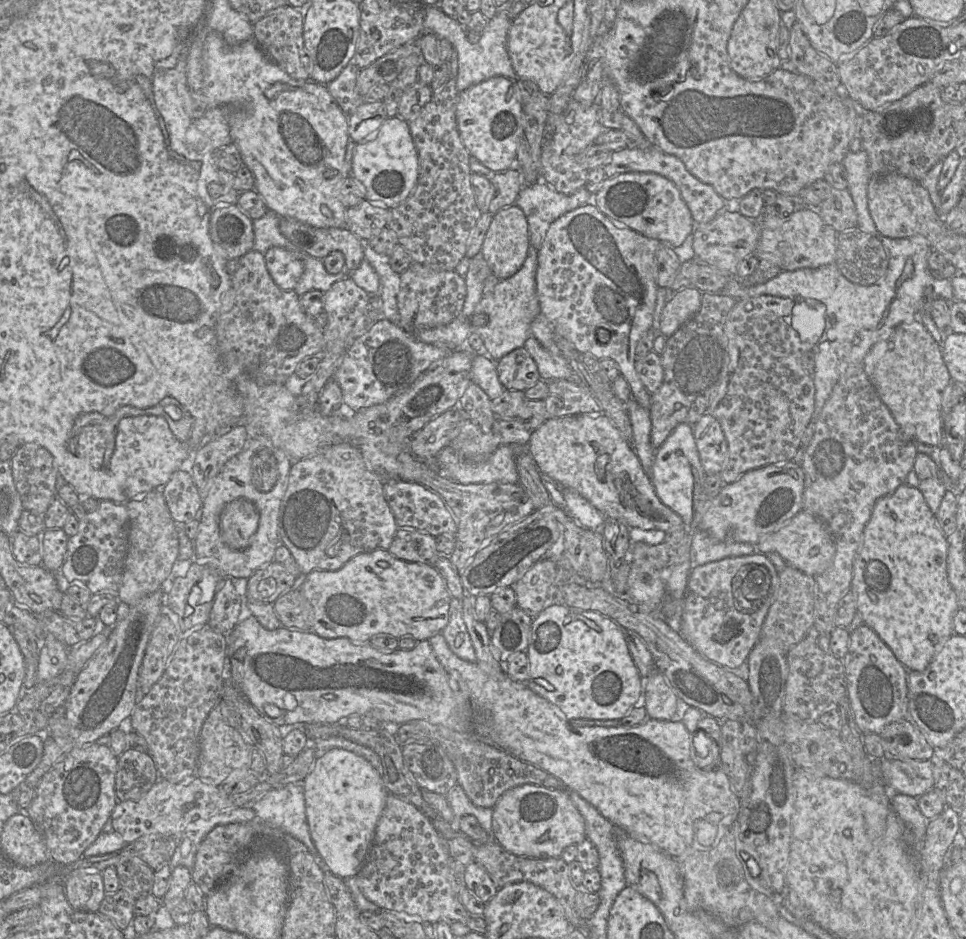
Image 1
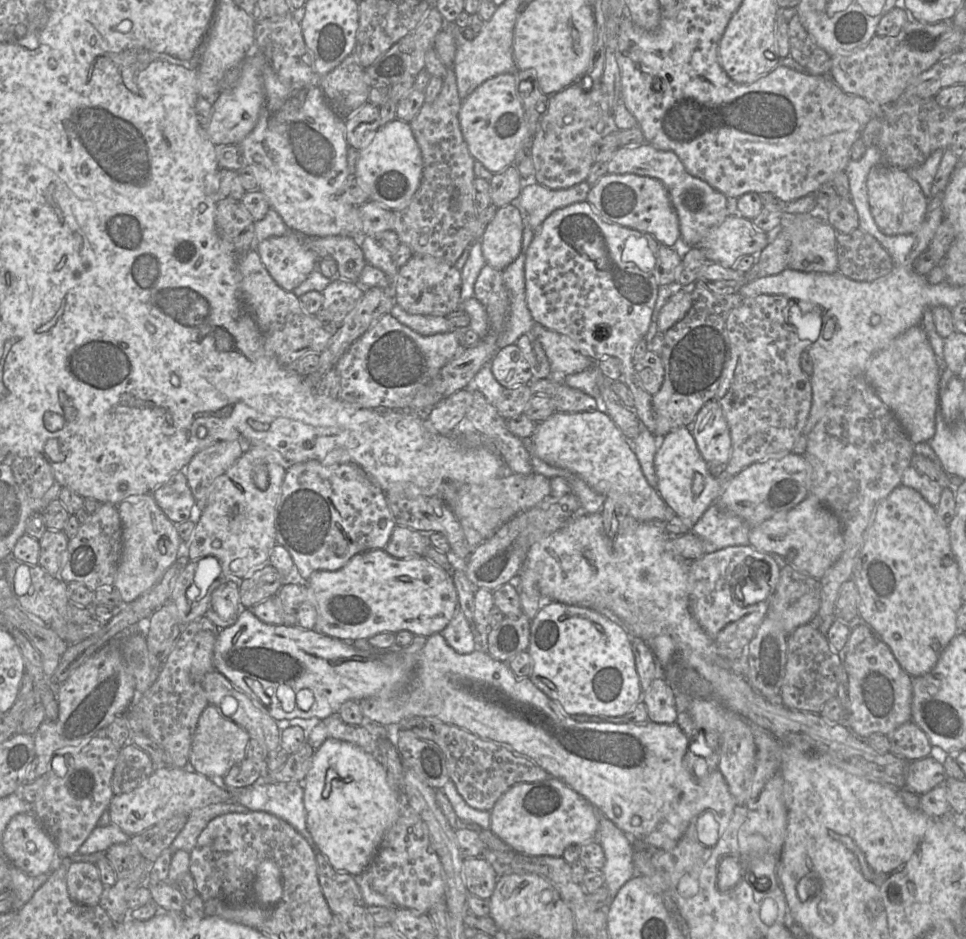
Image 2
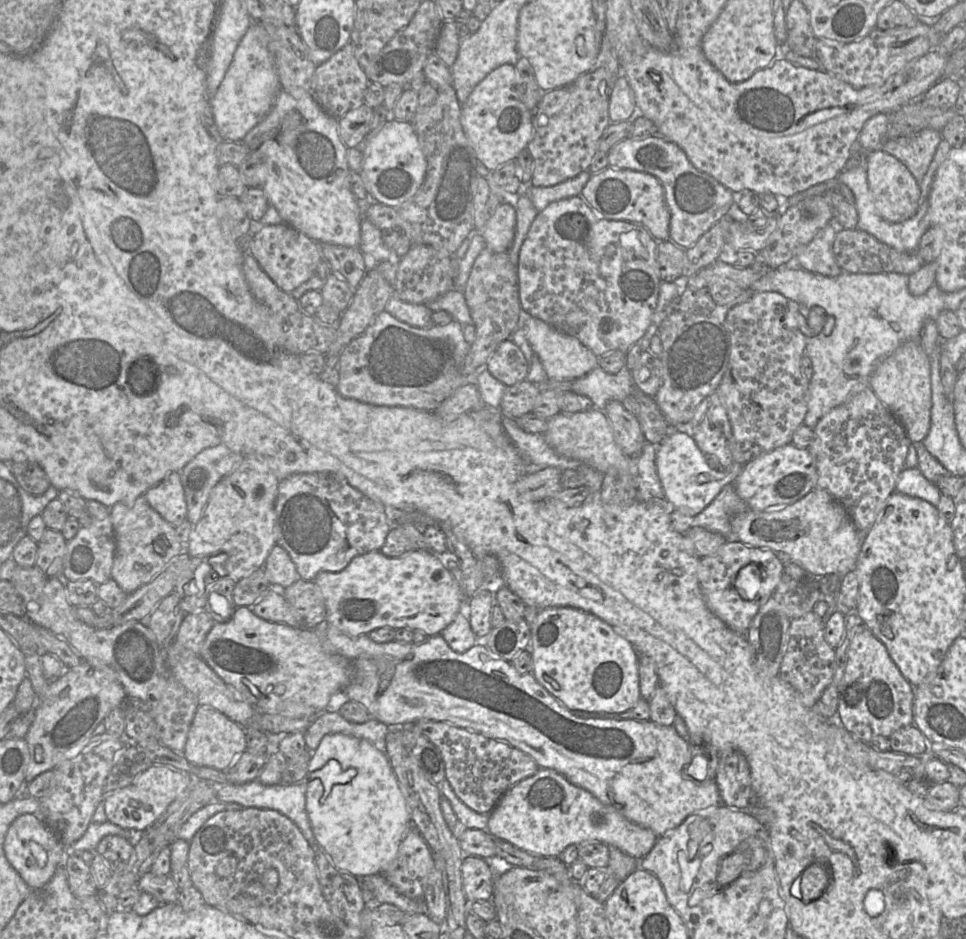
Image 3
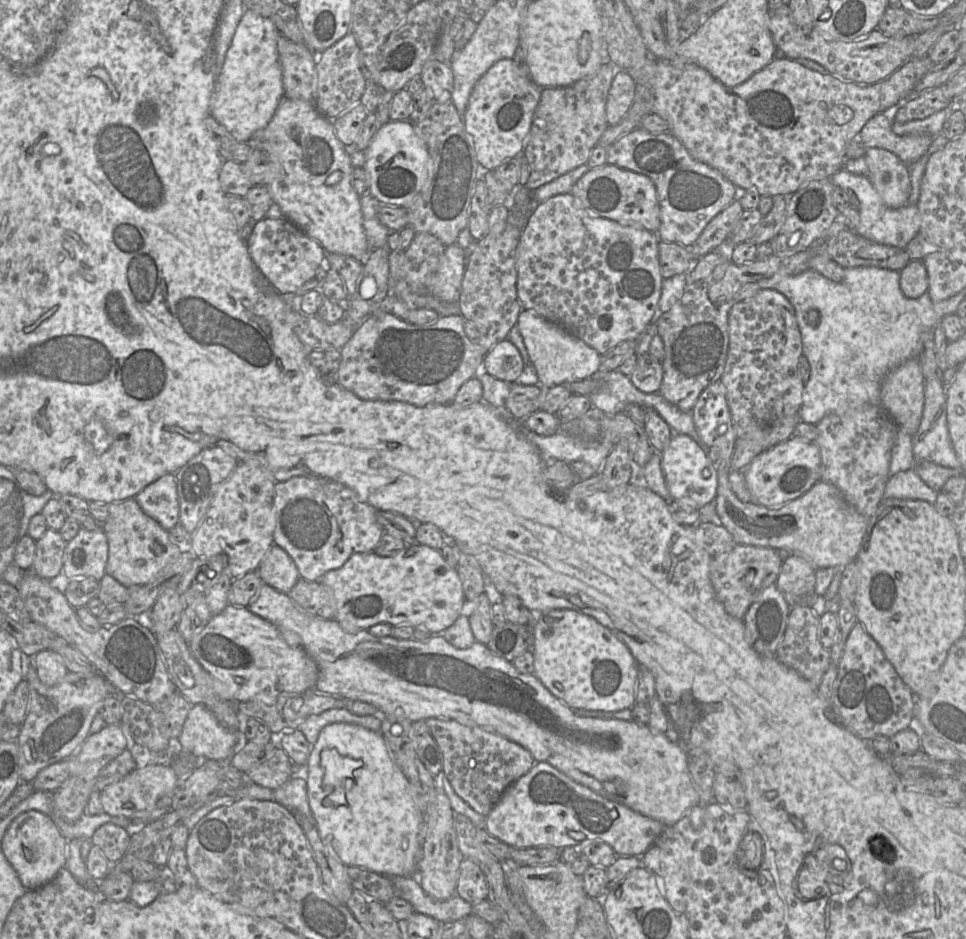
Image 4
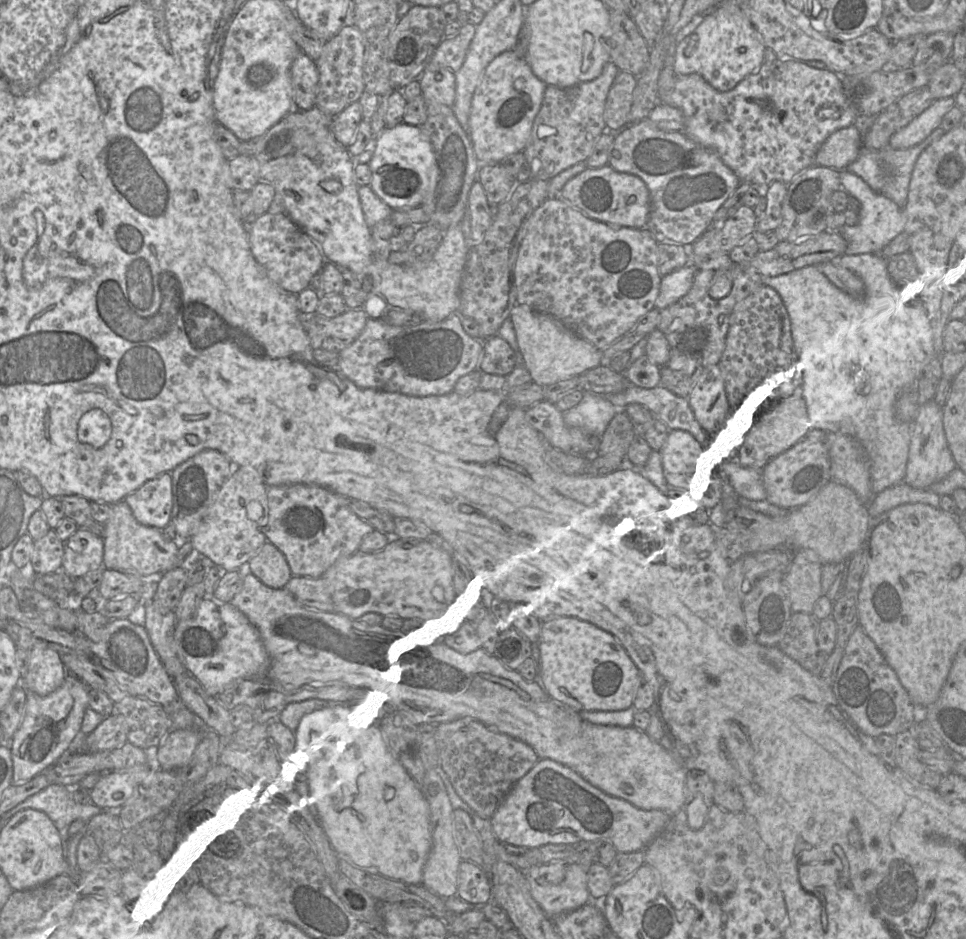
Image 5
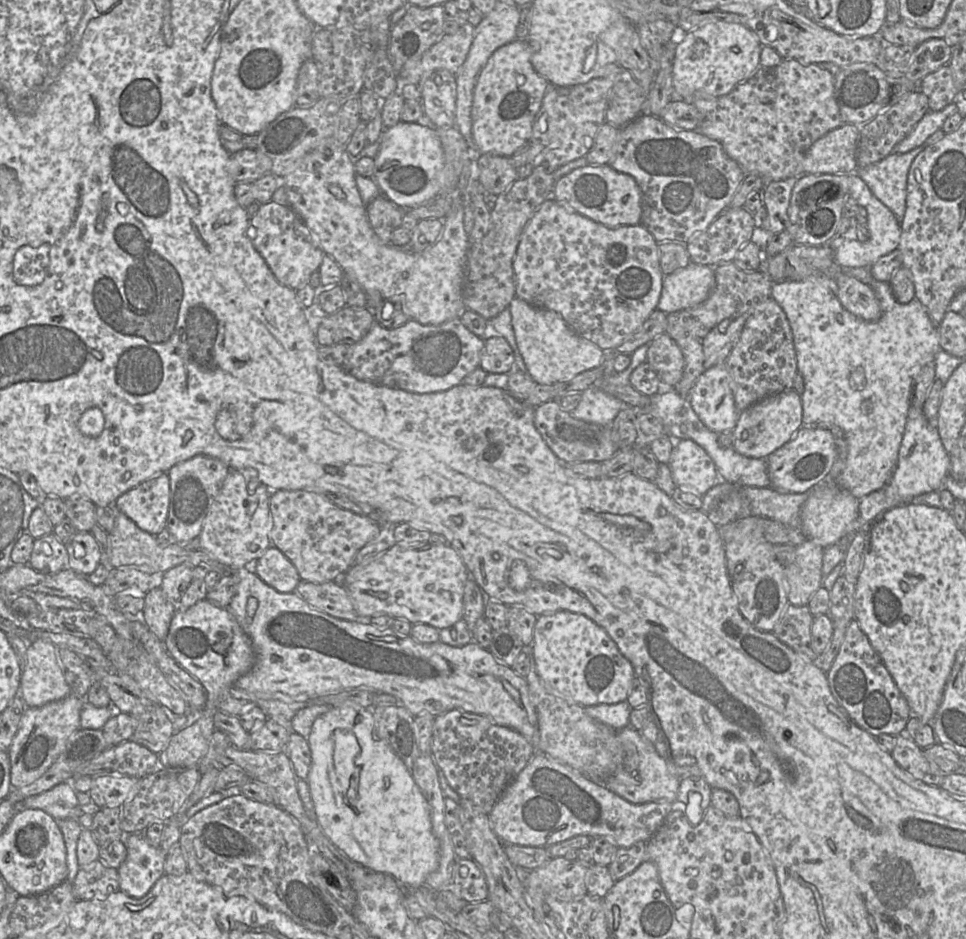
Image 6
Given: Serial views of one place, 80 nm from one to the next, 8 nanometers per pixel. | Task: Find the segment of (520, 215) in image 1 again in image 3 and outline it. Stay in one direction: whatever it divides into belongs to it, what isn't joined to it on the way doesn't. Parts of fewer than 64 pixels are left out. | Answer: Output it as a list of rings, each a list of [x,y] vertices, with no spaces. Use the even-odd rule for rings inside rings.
[[[508,202],[501,203],[487,220],[481,232],[485,247],[495,253],[507,251],[513,243],[515,228],[514,207]]]

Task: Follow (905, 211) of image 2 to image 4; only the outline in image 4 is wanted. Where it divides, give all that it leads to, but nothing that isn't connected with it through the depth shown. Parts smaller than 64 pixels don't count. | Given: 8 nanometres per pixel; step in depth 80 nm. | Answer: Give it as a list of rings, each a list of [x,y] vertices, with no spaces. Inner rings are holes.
[[[868,148],[864,158],[868,166],[867,177],[885,205],[893,209],[906,206],[911,192],[908,166],[882,148]]]

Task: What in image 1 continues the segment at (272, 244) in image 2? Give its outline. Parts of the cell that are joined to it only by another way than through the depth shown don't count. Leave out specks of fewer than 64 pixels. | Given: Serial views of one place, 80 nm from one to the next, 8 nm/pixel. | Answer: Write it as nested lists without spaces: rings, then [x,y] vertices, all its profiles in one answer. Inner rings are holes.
[[[280,247],[268,249],[264,259],[274,283],[282,290],[294,290],[304,272],[302,261]]]

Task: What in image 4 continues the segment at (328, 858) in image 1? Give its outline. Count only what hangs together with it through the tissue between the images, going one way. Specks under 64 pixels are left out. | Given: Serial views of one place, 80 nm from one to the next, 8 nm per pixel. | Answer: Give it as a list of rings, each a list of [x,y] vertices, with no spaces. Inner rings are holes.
[[[341,722],[325,726],[311,747],[306,775],[309,807],[319,836],[332,855],[347,867],[360,867],[386,876],[417,876],[423,813],[416,805],[406,777],[389,756],[380,732]]]

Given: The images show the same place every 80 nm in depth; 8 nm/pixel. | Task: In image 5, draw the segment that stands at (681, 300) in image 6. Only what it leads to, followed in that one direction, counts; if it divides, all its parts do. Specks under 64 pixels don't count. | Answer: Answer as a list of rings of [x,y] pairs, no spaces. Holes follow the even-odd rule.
[[[694,263],[662,277],[659,296],[655,308],[665,309],[685,296],[692,287],[696,268]]]

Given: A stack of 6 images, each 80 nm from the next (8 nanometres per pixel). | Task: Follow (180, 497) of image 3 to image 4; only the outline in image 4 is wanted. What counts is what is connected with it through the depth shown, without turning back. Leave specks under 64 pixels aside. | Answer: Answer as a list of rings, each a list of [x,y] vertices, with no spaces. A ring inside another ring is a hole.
[[[166,474],[147,485],[134,499],[142,511],[165,530],[179,523],[179,500],[174,474]]]

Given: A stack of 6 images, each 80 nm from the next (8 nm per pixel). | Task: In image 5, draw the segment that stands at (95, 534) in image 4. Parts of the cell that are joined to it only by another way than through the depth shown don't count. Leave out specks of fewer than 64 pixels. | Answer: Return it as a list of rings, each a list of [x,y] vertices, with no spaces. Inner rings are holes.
[[[78,529],[64,542],[62,571],[73,579],[103,567],[104,539]]]

